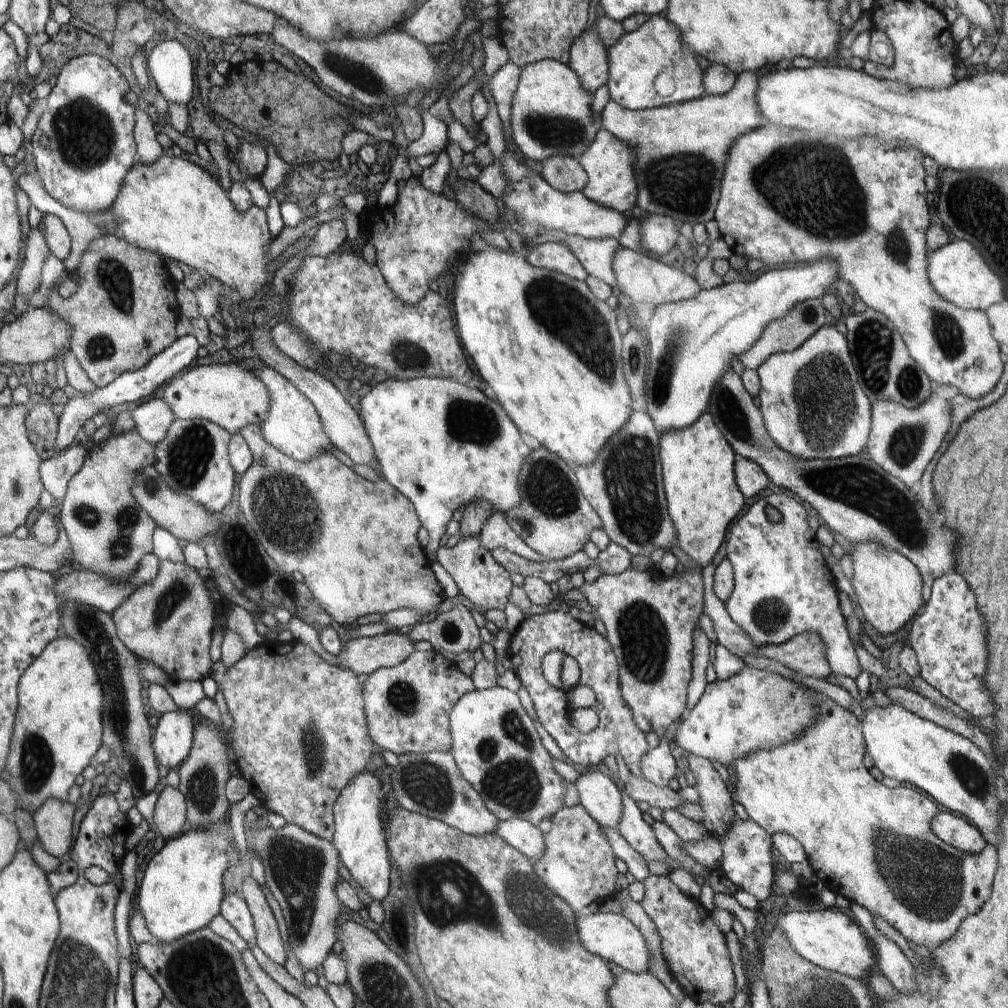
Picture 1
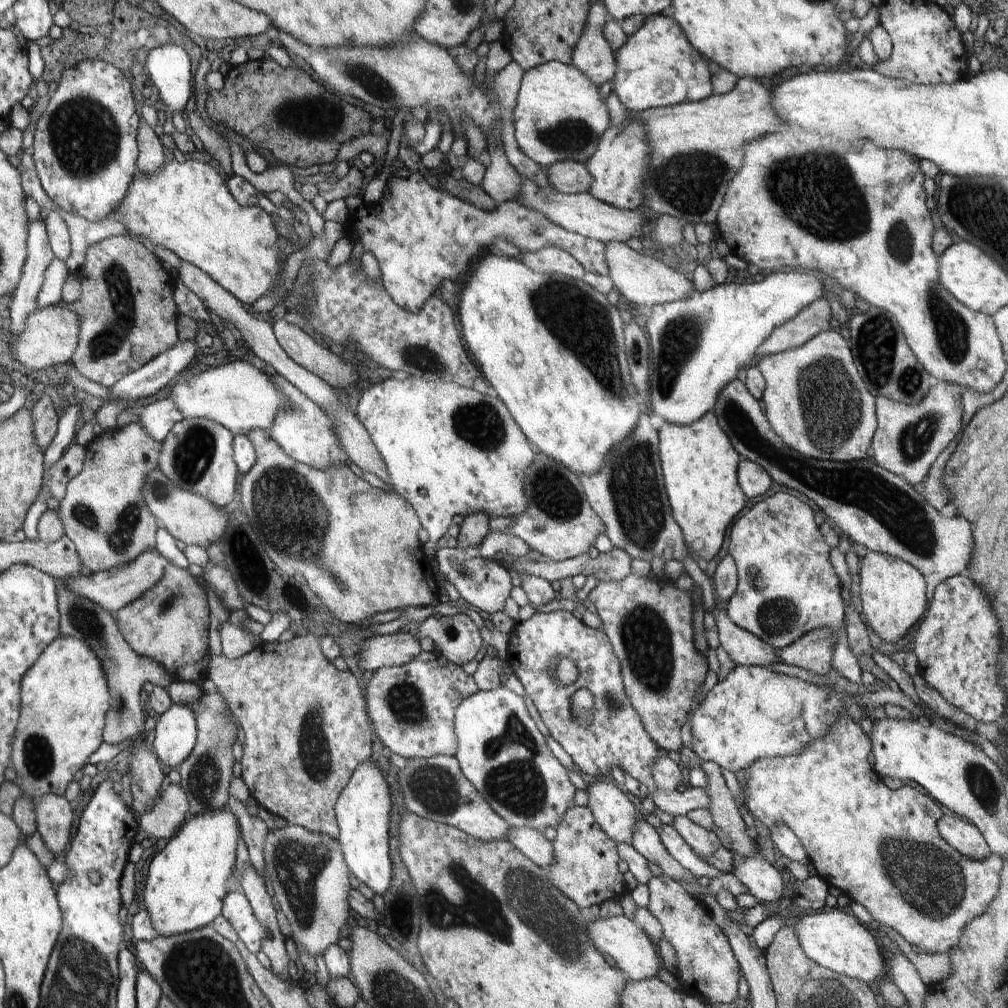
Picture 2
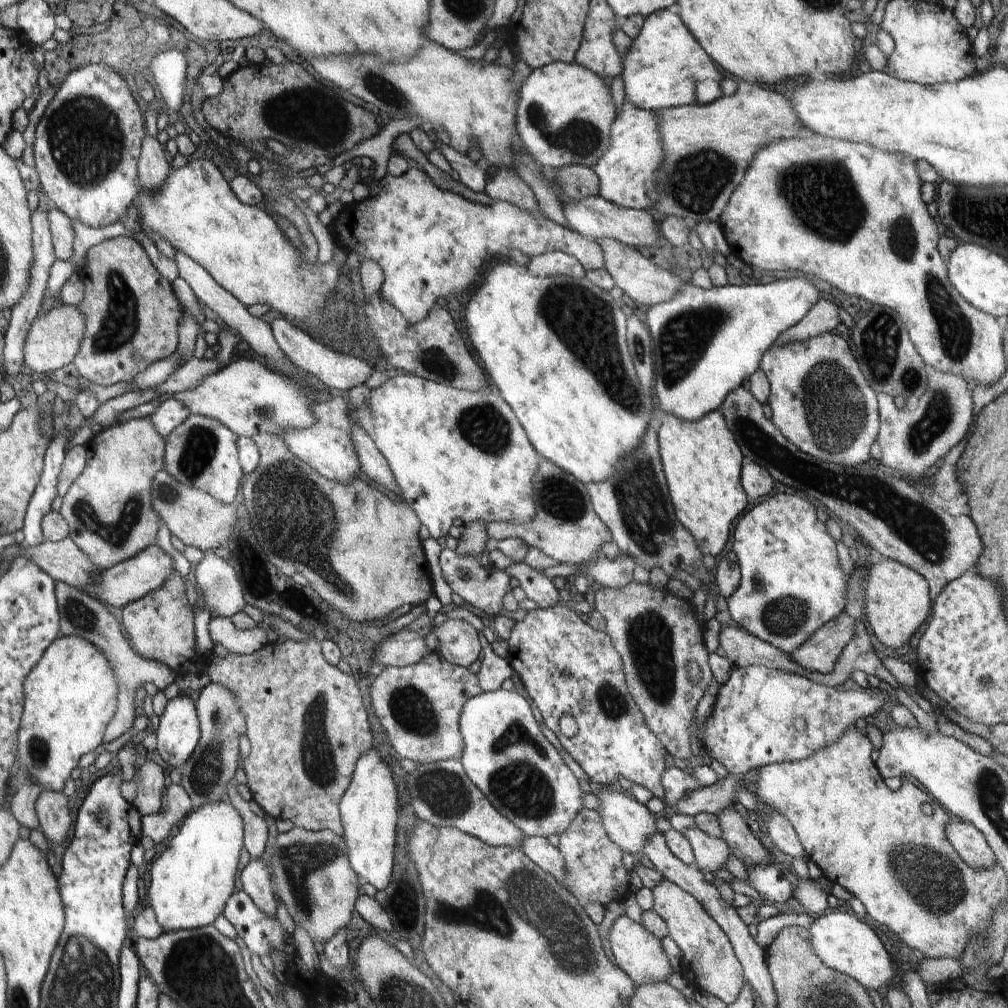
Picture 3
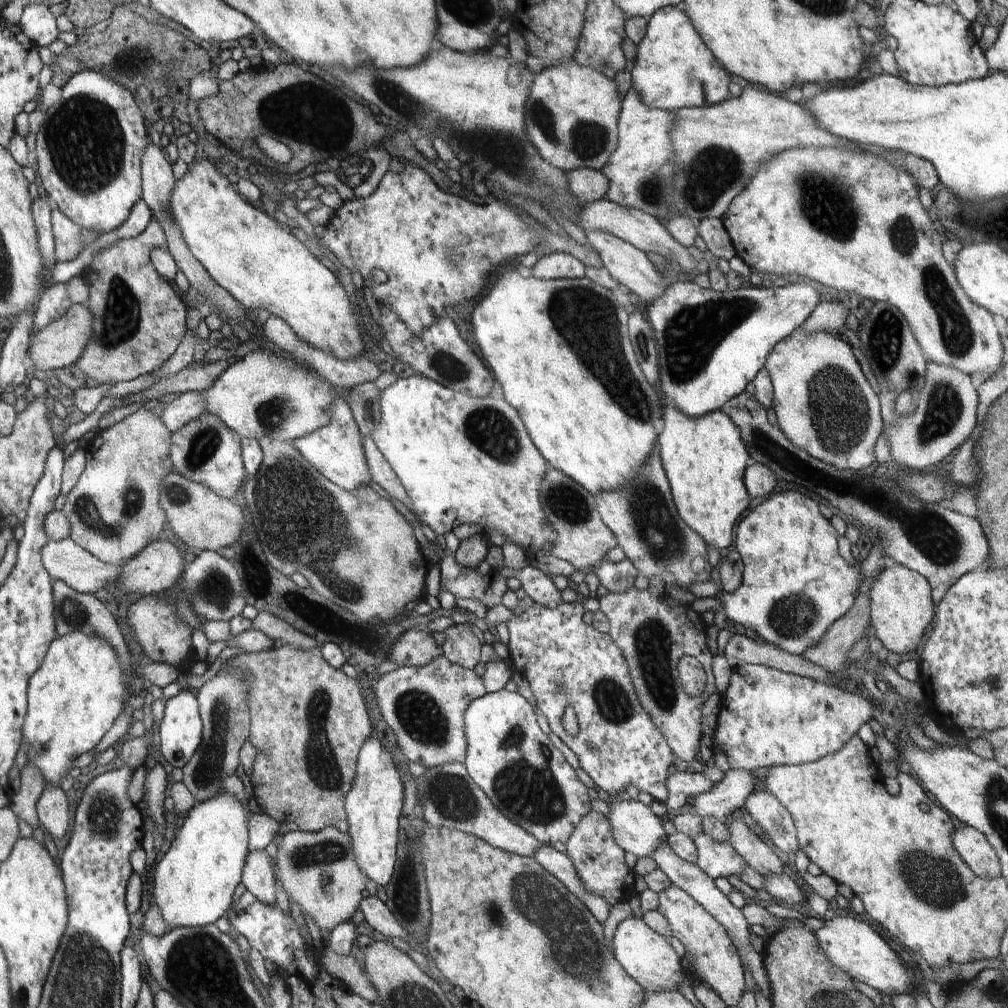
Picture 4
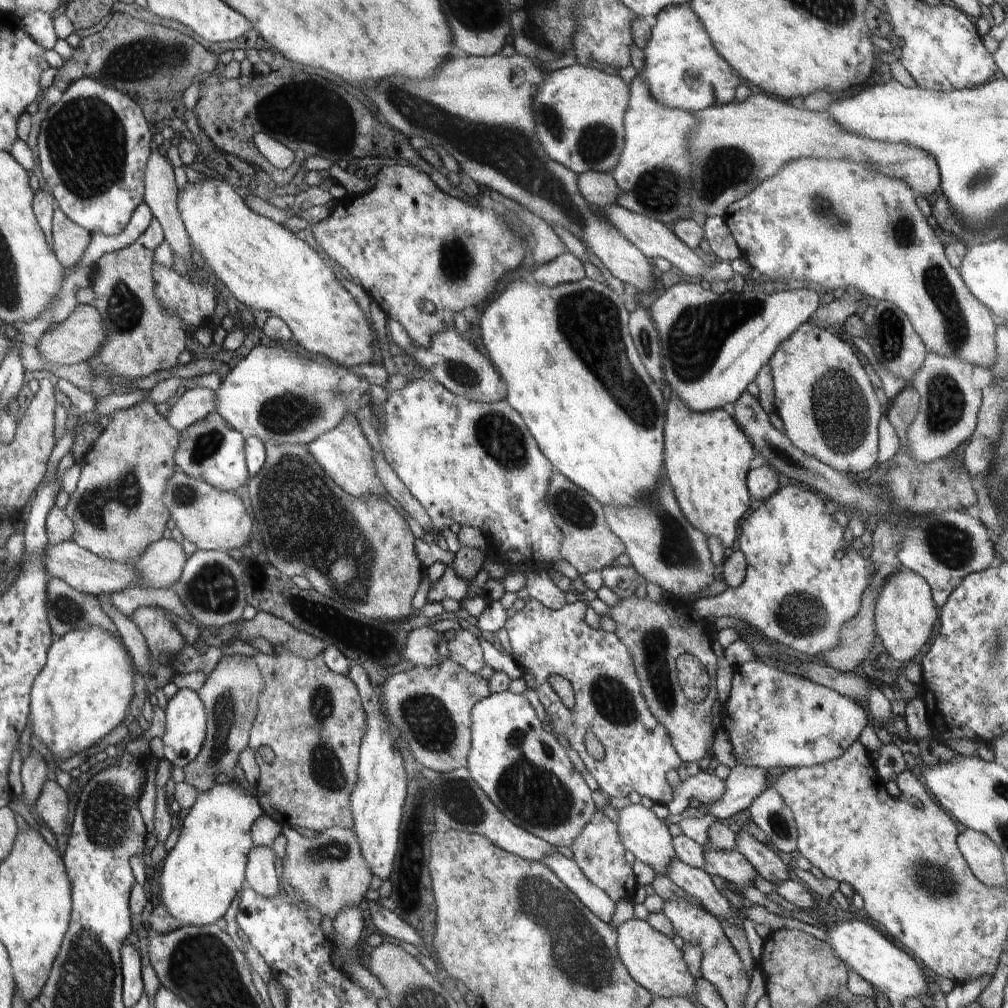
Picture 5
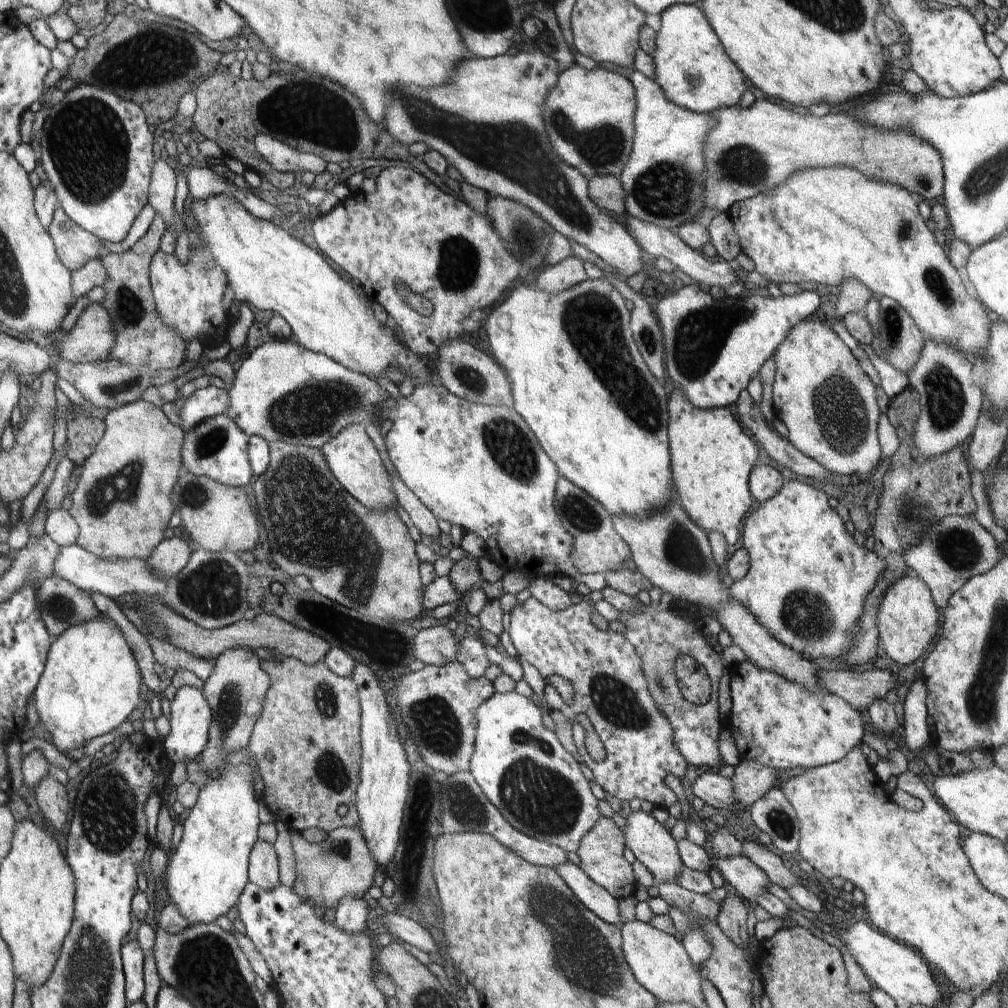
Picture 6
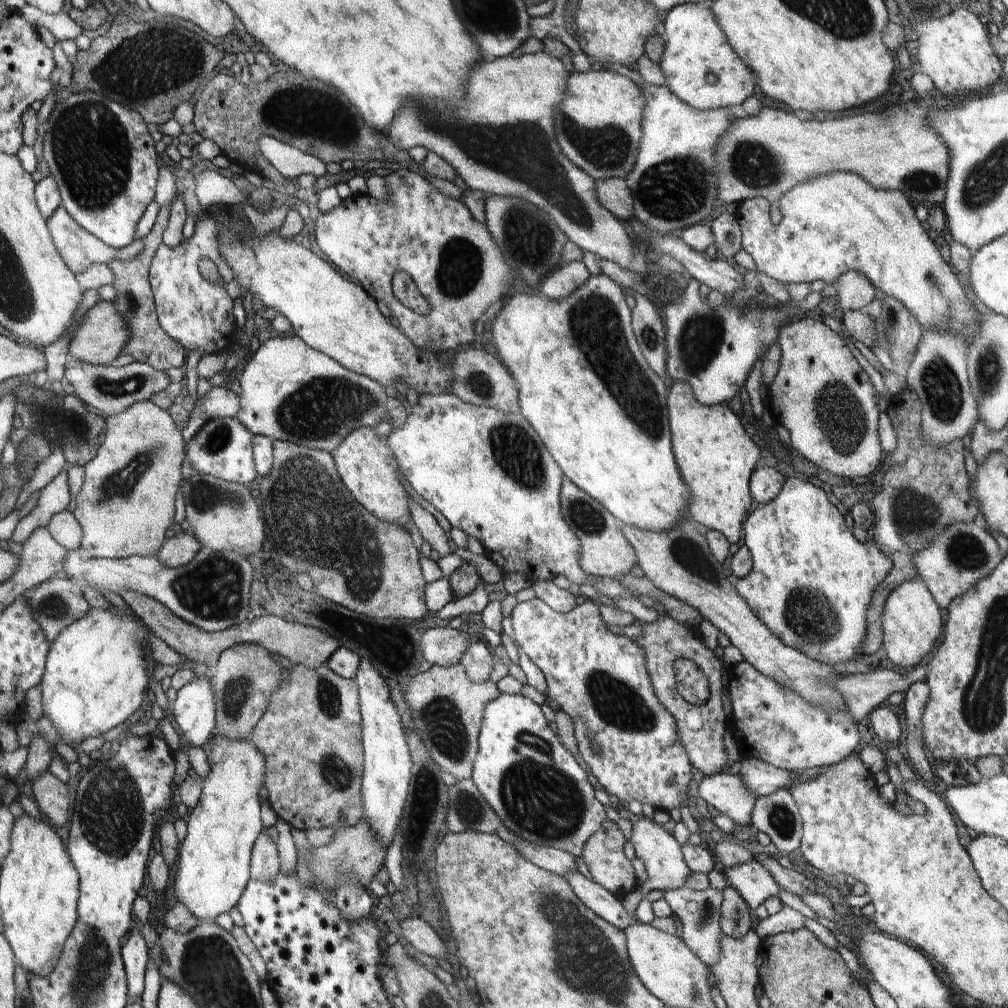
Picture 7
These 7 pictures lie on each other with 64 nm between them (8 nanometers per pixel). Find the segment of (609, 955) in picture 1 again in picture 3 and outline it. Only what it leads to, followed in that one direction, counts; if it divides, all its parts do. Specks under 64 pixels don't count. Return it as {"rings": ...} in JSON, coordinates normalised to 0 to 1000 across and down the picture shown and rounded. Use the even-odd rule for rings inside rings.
{"rings":[[[621,908],[615,909],[605,921],[603,937],[611,950],[611,956],[621,964],[631,978],[662,974],[663,968],[669,965],[657,935],[636,916],[630,915]]]}

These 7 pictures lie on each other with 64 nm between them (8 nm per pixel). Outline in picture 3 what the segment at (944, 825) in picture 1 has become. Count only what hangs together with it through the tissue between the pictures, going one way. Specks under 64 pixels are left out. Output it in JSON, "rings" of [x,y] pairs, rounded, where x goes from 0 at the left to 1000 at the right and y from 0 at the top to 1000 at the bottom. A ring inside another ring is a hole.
{"rings":[[[943,813],[937,821],[937,827],[952,851],[966,863],[982,863],[989,853],[977,829],[960,815]]]}

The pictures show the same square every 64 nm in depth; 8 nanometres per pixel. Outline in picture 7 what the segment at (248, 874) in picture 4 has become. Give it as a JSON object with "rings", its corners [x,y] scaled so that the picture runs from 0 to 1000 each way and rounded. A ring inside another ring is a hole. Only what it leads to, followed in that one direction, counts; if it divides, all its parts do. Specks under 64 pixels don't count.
{"rings":[[[259,825],[252,835],[249,847],[249,871],[270,875],[276,869],[278,853],[274,835],[264,825]]]}

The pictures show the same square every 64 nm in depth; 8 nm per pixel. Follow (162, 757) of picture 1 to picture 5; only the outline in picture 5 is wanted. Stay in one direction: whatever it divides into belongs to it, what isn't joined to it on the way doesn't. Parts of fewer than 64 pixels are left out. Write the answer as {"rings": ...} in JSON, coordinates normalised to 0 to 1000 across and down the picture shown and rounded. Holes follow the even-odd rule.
{"rings":[[[187,682],[177,684],[173,692],[167,693],[167,701],[164,706],[165,726],[161,730],[163,754],[169,756],[172,761],[184,761],[189,754],[196,751],[200,738],[204,734],[204,702],[198,692],[198,688]]]}

